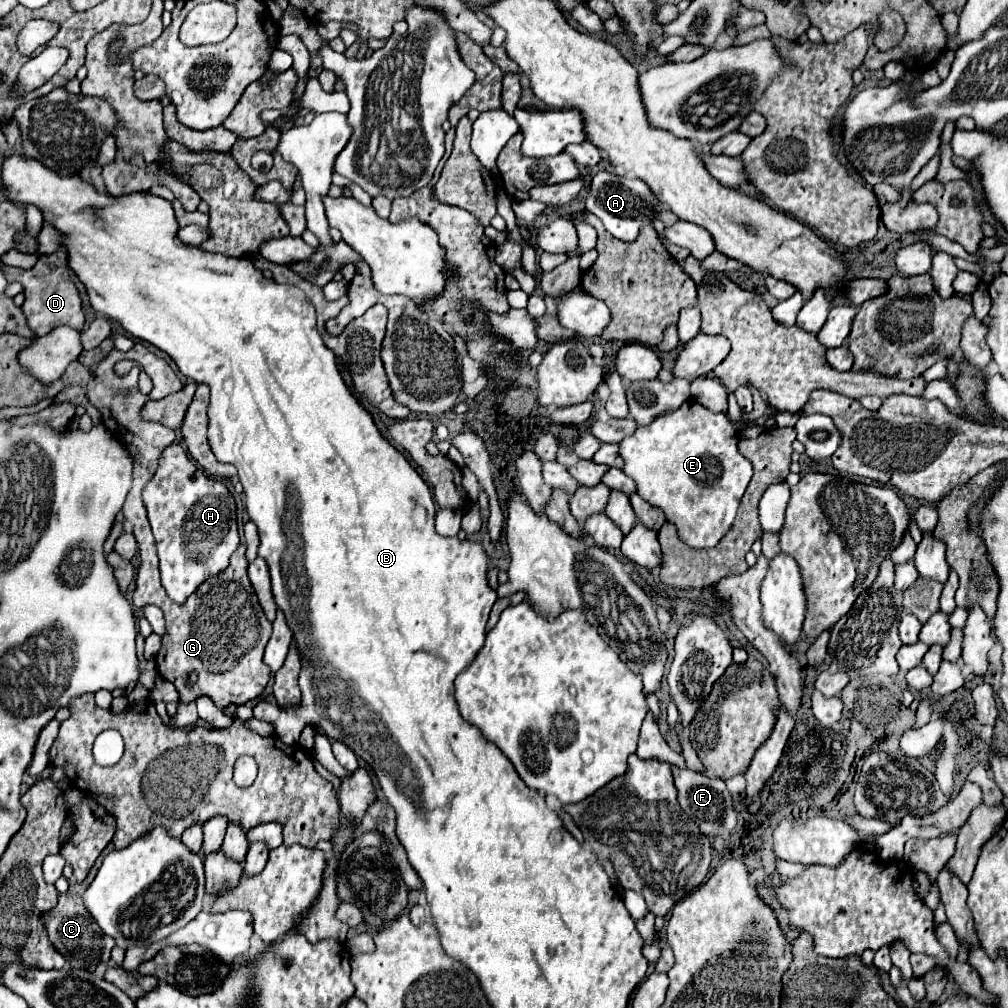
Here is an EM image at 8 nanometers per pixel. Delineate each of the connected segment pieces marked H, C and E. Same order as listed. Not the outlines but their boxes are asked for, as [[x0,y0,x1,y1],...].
[[144,443,240,603],[42,893,114,971],[620,399,752,549]]

